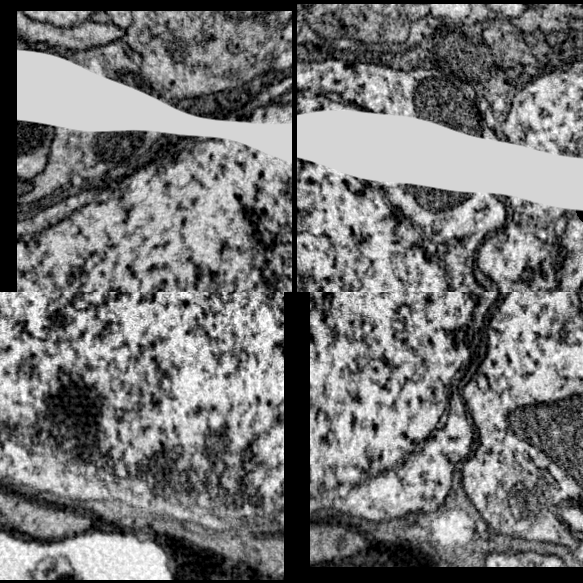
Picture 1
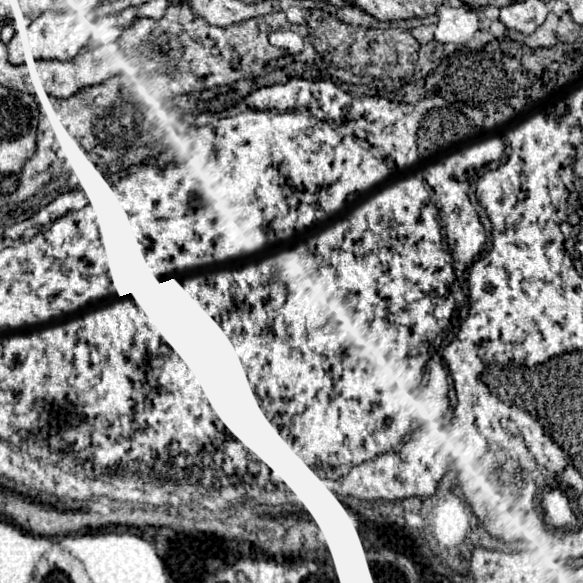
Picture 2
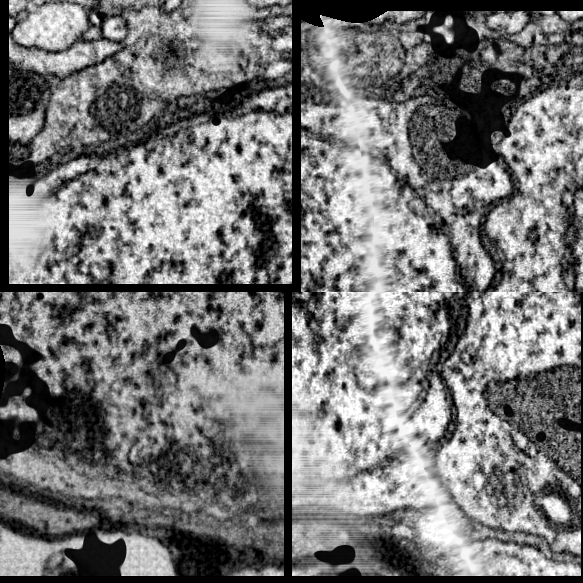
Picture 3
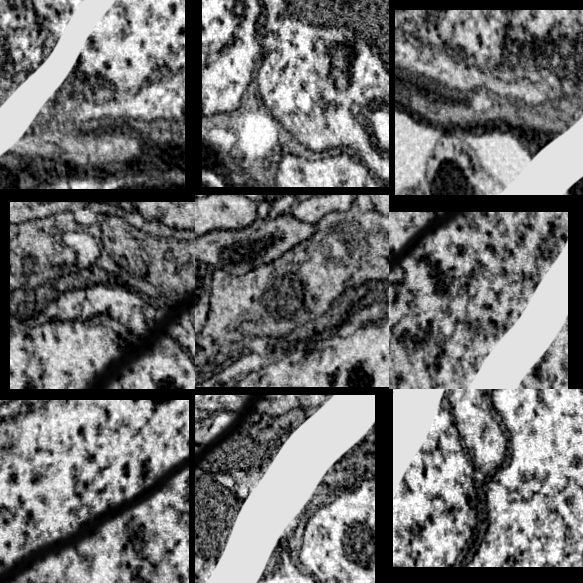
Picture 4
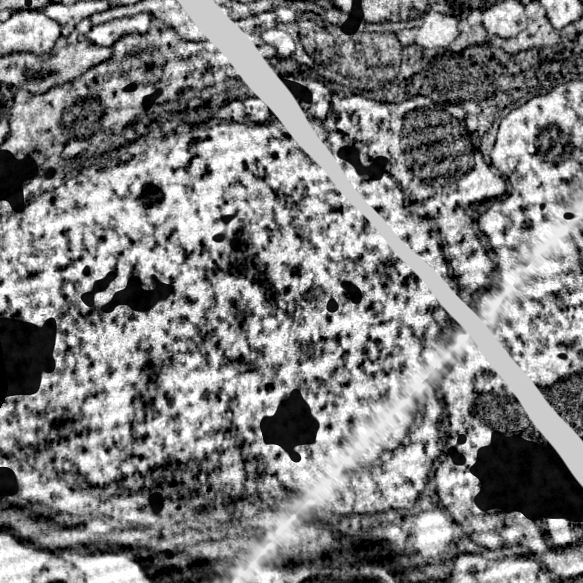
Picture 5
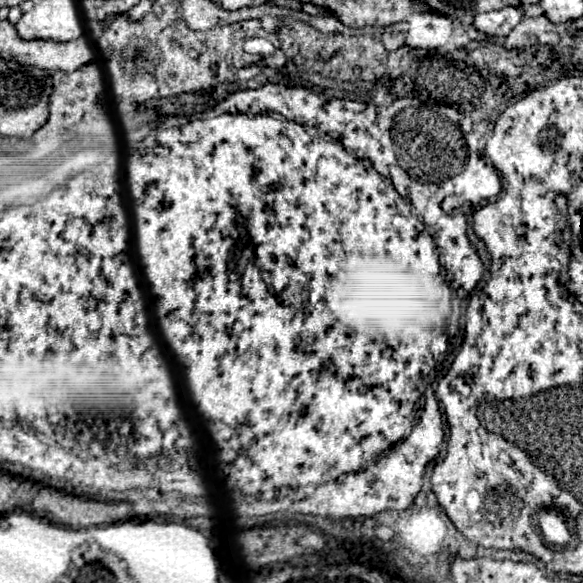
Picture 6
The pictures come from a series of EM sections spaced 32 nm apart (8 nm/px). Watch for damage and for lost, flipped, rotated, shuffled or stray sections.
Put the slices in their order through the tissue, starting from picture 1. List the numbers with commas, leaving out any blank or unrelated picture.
1, 3, 6, 2, 5, 4

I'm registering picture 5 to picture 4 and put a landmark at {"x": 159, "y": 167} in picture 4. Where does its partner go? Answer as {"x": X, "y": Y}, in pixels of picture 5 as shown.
{"x": 346, "y": 560}

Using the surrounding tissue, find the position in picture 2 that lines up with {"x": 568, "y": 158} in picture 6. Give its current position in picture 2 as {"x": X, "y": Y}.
{"x": 572, "y": 123}

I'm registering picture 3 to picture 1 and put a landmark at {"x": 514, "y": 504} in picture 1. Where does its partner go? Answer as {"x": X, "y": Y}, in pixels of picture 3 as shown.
{"x": 492, "y": 492}

